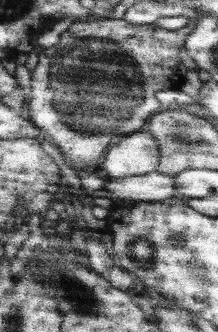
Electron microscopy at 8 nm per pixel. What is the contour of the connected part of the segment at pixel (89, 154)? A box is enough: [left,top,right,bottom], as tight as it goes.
[25,18,193,168]

